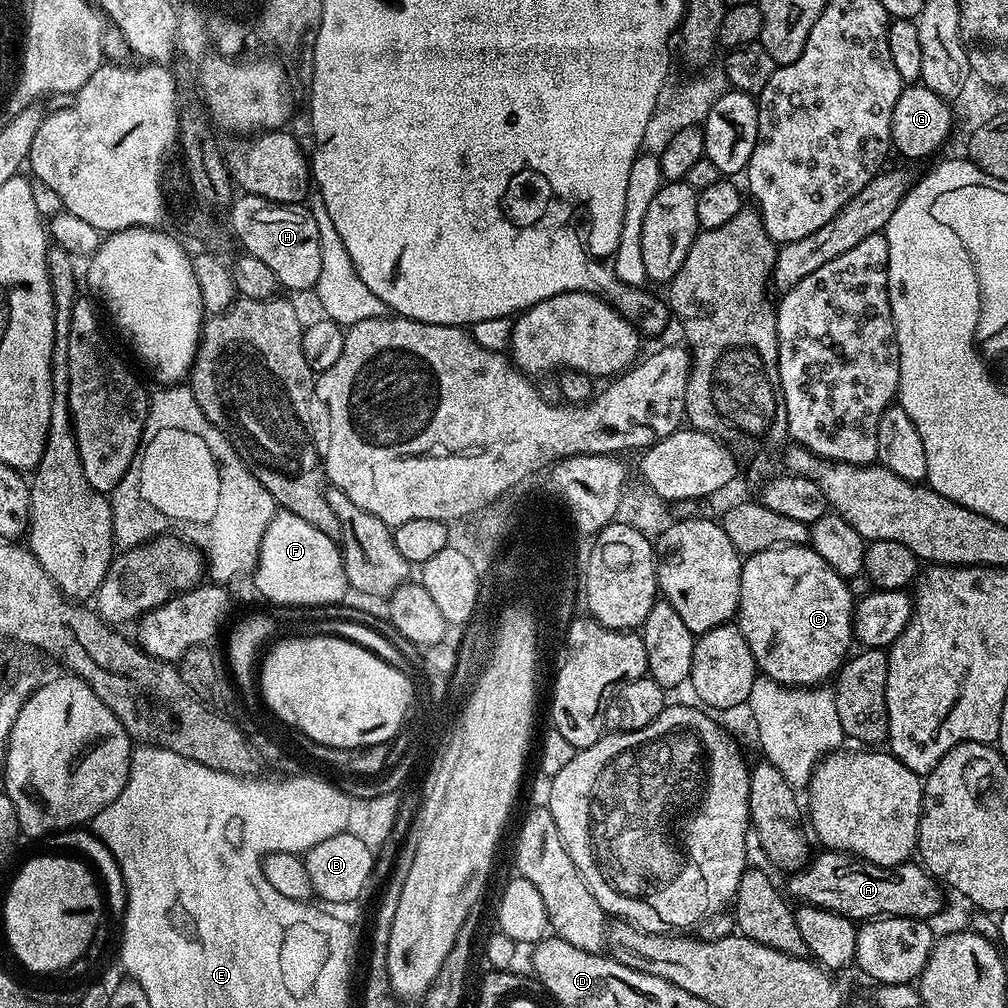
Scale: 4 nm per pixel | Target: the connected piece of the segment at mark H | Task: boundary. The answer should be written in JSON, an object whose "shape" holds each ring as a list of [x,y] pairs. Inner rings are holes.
{"shape":[[[240,194],[233,199],[230,209],[232,228],[240,239],[245,253],[254,258],[262,258],[270,270],[274,270],[274,278],[281,289],[289,288],[292,292],[304,292],[315,289],[318,276],[322,274],[322,246],[318,238],[318,222],[314,222],[311,211],[300,206],[274,204],[270,200],[263,200],[260,196]]]}

